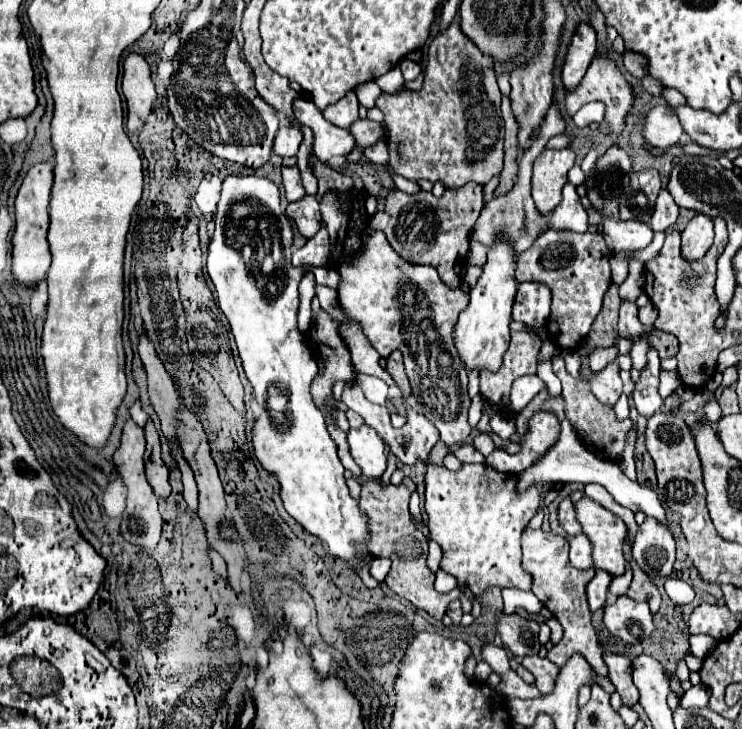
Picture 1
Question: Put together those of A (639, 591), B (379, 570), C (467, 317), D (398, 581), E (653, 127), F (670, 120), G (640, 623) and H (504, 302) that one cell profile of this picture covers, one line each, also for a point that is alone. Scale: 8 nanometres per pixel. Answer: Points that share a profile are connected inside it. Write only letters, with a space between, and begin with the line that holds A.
A
B
C H
D
E F
G

